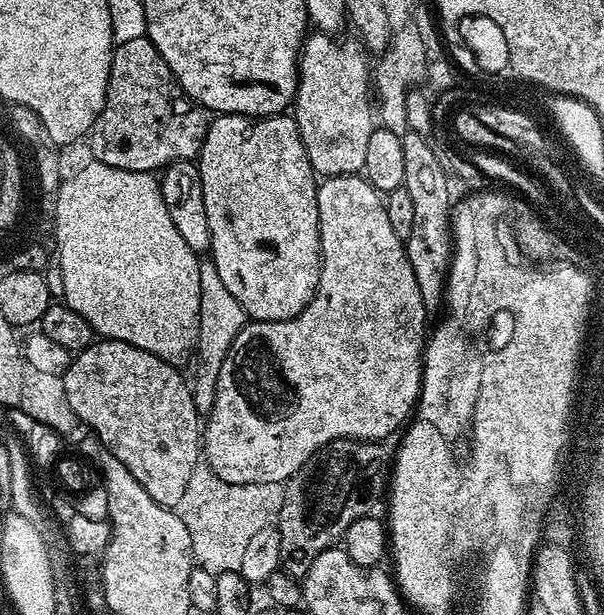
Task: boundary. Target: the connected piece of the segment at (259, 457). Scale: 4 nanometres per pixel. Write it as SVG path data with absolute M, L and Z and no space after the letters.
M361 175L352 176L328 176L319 183L318 186L318 213L320 214L320 246L322 247L322 269L320 270L320 282L318 288L314 292L314 296L308 302L308 306L298 316L292 317L290 320L250 320L242 327L240 334L236 334L236 342L232 342L232 346L228 350L228 354L224 358L224 362L218 371L218 380L216 386L216 398L212 410L205 417L204 431L200 436L200 448L204 453L204 464L207 469L216 478L220 478L229 484L263 484L264 482L276 482L285 485L290 477L295 476L303 466L311 460L319 448L325 444L333 444L335 442L382 442L390 436L394 431L401 429L407 423L408 417L413 413L416 407L416 401L422 391L422 353L428 343L426 337L426 316L428 309L424 306L424 298L420 298L420 286L416 286L416 274L412 274L412 262L408 262L406 257L406 246L403 240L396 238L396 233L392 231L392 225L388 223L388 210L386 209L385 199L376 191L372 185Z

